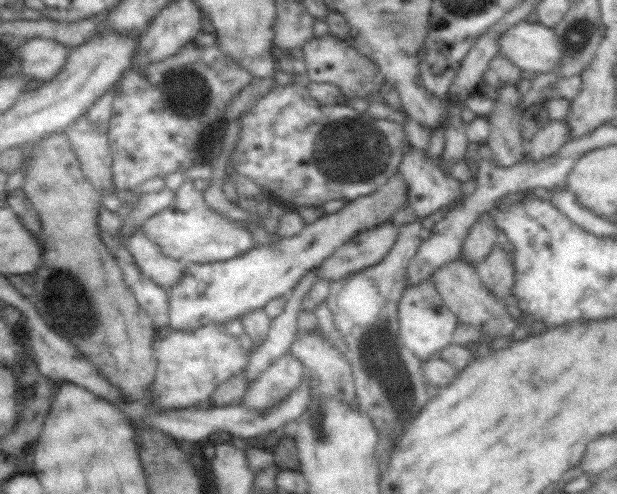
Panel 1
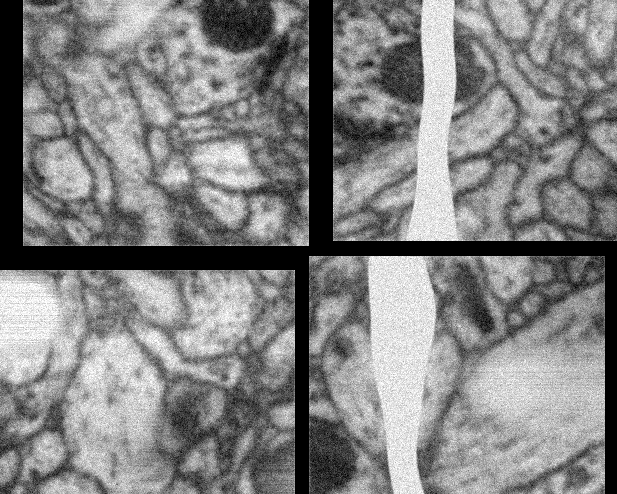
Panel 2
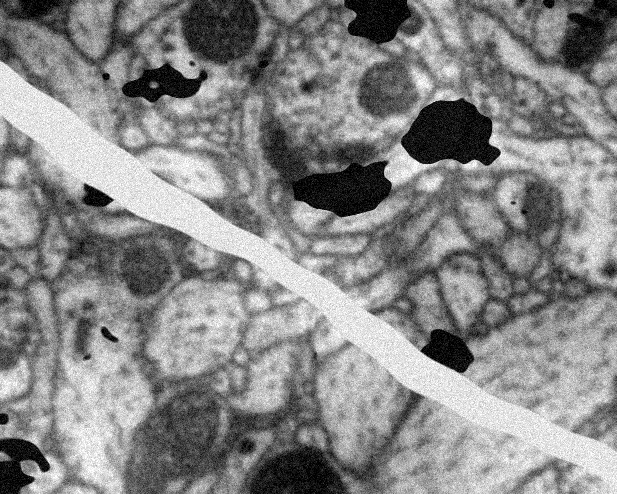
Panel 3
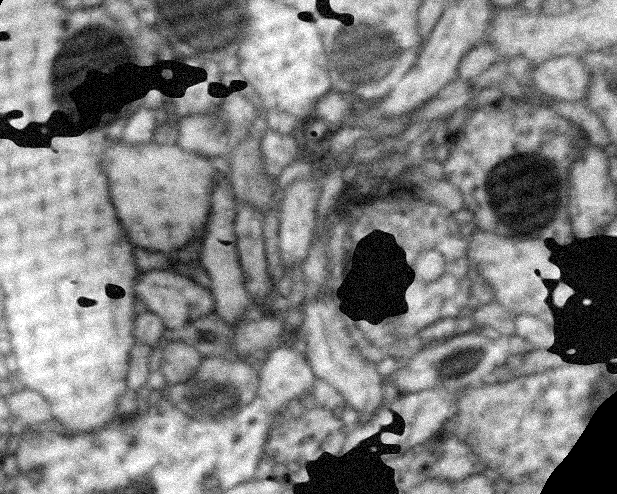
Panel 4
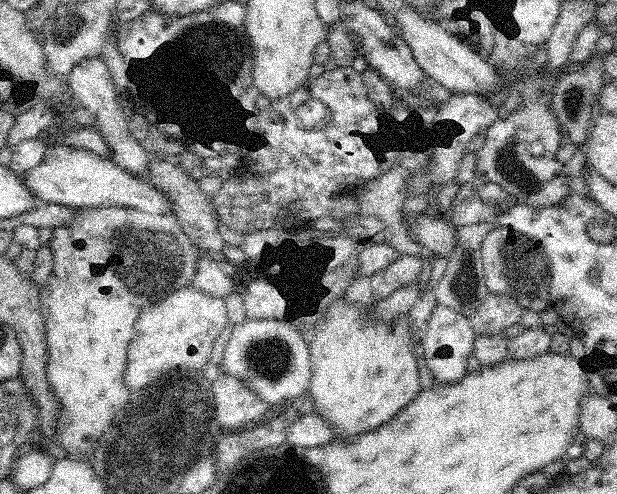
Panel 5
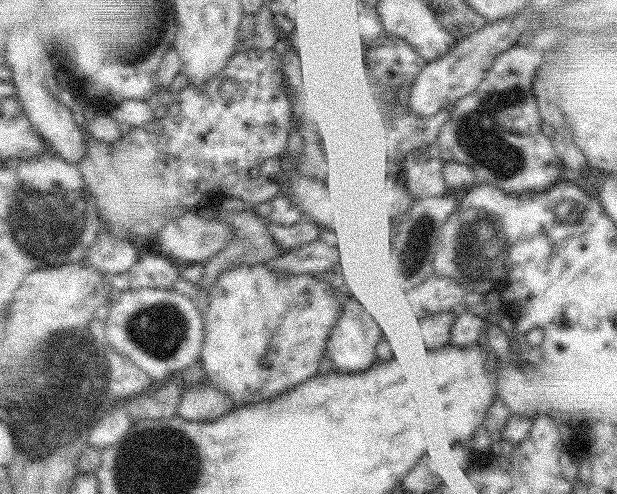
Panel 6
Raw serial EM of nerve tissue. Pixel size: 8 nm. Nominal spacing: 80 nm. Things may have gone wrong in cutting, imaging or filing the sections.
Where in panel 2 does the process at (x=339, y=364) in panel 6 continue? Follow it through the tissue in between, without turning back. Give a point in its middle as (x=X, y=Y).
(x=507, y=262)

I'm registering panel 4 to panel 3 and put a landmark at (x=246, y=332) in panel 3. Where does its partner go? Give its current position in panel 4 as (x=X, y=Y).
(x=255, y=105)

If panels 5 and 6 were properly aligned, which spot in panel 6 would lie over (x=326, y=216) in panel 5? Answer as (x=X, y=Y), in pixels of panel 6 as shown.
(x=235, y=192)

